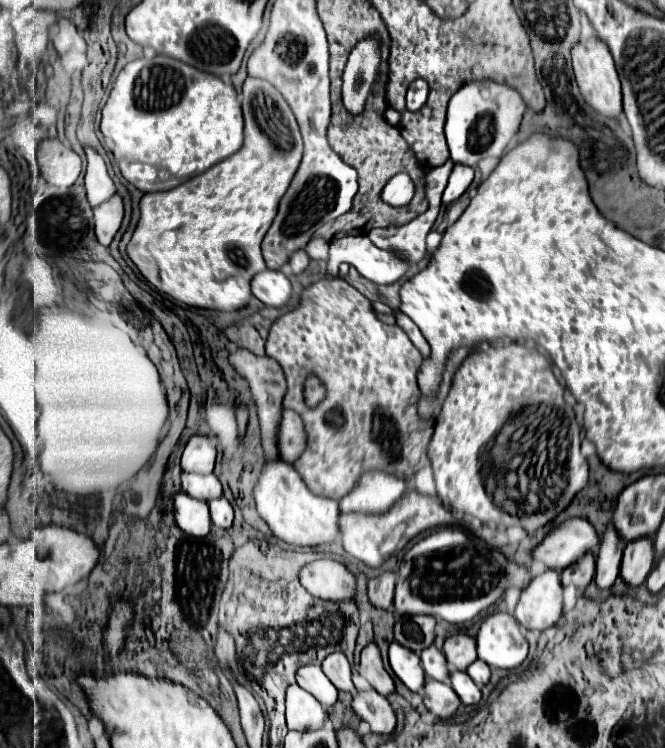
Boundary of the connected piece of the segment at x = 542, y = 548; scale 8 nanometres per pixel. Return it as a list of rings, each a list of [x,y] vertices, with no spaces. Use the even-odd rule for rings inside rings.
[[[569,518],[545,534],[545,538],[531,550],[531,558],[545,568],[563,570],[587,550],[595,550],[597,544],[599,536],[587,520]]]

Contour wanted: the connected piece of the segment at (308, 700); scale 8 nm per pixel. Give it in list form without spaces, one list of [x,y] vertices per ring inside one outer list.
[[[297,684],[287,688],[287,728],[319,730],[327,720],[327,710]]]

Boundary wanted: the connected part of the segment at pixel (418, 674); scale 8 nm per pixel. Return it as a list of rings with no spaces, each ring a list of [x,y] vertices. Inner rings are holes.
[[[391,642],[391,646],[389,646],[389,664],[391,664],[395,676],[411,692],[423,690],[425,672],[423,672],[419,656],[415,652],[411,652],[409,648],[403,648],[399,642]]]

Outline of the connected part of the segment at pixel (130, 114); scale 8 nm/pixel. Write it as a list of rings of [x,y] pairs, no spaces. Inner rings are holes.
[[[157,54],[155,58],[133,60],[119,72],[119,76],[117,76],[117,80],[113,84],[113,90],[109,94],[109,100],[103,106],[103,110],[101,110],[101,132],[103,132],[105,140],[111,144],[109,148],[111,148],[113,156],[115,156],[115,162],[117,162],[123,178],[127,182],[131,182],[135,188],[139,188],[141,192],[159,192],[159,190],[171,190],[171,188],[179,186],[181,182],[185,182],[185,180],[205,172],[207,168],[219,164],[221,160],[225,160],[233,152],[237,152],[237,148],[243,144],[243,116],[241,116],[241,104],[237,100],[237,92],[235,92],[235,88],[231,84],[225,84],[219,76],[211,76],[207,72],[199,72],[197,68],[193,68],[189,64],[183,64],[181,60],[169,58],[165,54]]]

